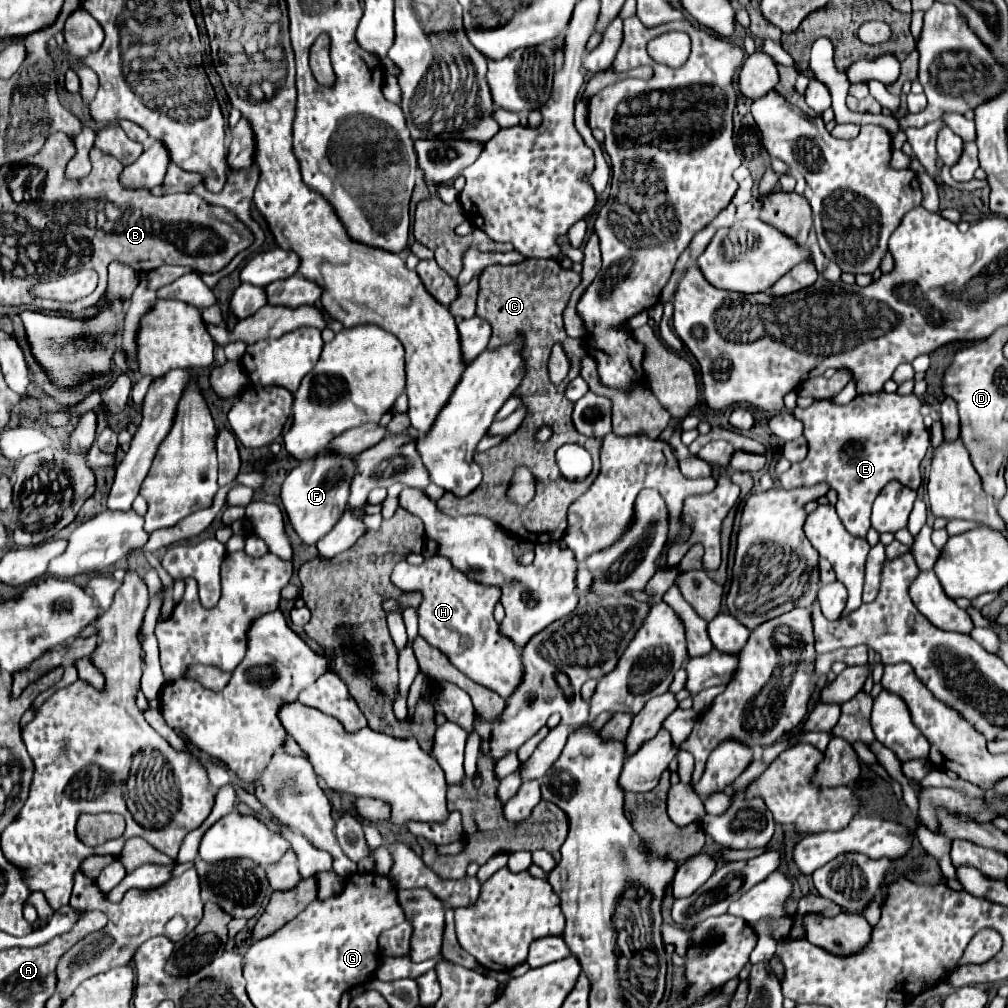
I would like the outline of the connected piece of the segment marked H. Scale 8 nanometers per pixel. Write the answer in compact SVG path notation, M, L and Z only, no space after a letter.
M430 557L418 567L402 561L394 567L390 580L402 591L422 591L424 599L417 608L420 615L418 635L432 647L446 653L454 667L476 683L496 691L504 699L510 695L510 691L514 691L514 687L518 687L518 679L522 677L522 661L518 659L516 645L512 645L512 639L500 633L494 619L494 605L500 599L496 587L470 583L466 575L454 571L446 559L438 557Z

